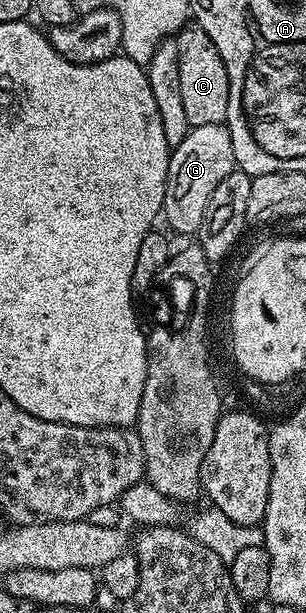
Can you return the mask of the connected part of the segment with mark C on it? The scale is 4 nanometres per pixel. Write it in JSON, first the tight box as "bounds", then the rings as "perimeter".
{"bounds":[176,25,228,127],"perimeter":[[[187,25],[176,36],[179,47],[181,100],[191,127],[225,123],[228,113],[228,69],[212,45],[212,37],[197,25]]]}

